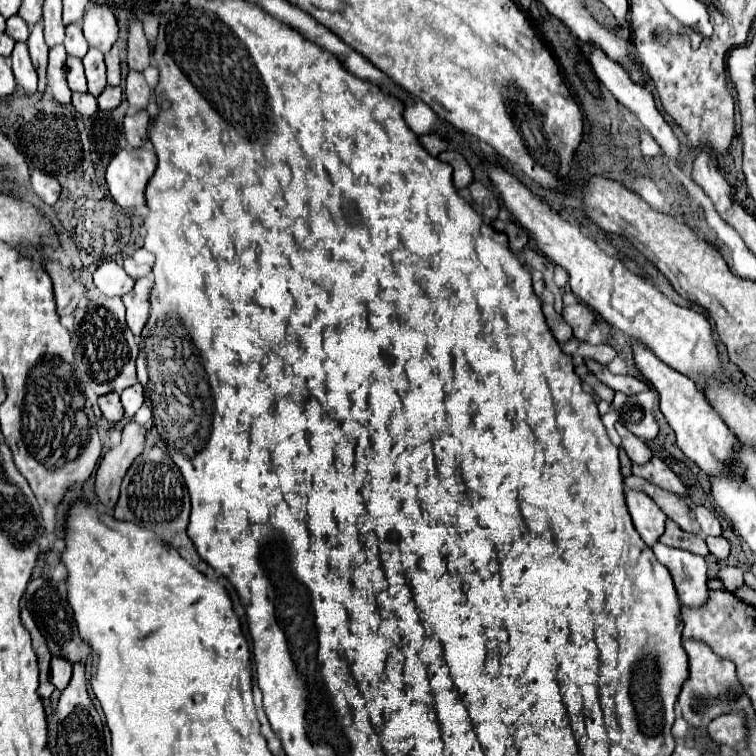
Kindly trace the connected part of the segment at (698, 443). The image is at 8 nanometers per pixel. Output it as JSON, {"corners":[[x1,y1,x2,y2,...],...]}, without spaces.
{"corners":[[634,341,634,363,640,375,658,391,660,411,666,417,668,425,674,429,676,443,684,451,684,455,690,457,706,475,718,475,718,471,722,473,728,461,732,459,732,445,736,443,736,437,726,427,726,423,718,417,718,413,710,407,710,403,696,387,696,383,686,375,680,375,666,363,662,363,640,341]]}

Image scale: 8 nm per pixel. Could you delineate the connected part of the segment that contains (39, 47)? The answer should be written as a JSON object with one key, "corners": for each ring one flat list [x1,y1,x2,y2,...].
{"corners":[[36,23,32,27,32,33,30,33,30,39,26,41,28,47,30,47,30,57,32,57,32,63,36,67,36,73,38,73,38,91,44,91,46,87,46,63,48,63,48,45,44,43,44,35,42,35,42,25]]}

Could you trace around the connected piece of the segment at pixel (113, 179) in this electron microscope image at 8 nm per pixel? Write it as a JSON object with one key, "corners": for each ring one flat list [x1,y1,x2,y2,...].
{"corners":[[148,147,118,151,106,167,106,183,112,199,124,209,144,205,144,189,154,169,156,155]]}

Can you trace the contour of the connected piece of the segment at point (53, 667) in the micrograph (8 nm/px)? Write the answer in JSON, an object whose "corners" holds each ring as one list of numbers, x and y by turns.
{"corners":[[54,657,50,663,50,681,58,691,64,691,72,677,72,665,66,659]]}

